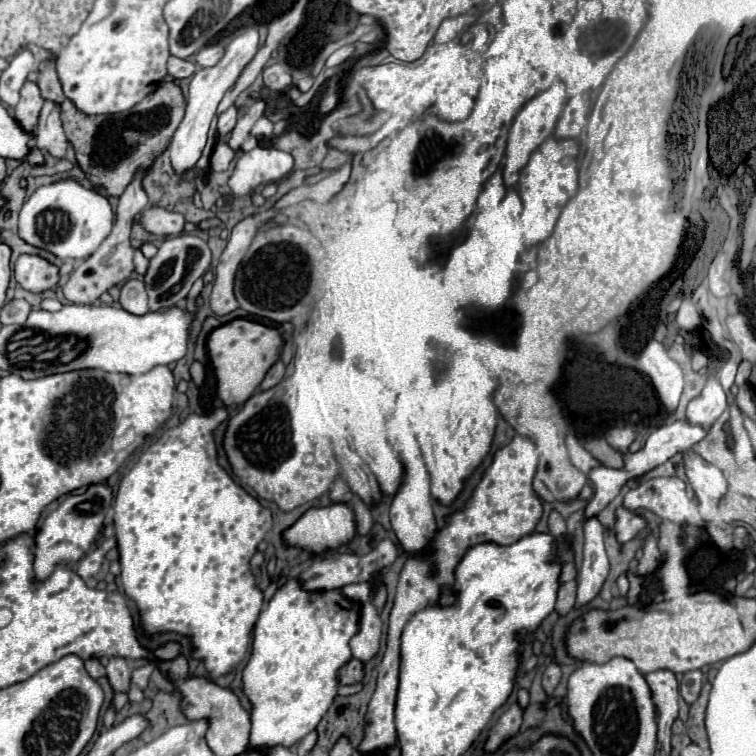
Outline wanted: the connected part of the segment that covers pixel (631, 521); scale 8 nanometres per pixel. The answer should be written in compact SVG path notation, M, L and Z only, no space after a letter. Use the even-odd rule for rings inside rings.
M618 508L616 516L618 516L618 520L616 520L618 542L632 540L646 526L646 522L640 516L636 516L632 510L626 510L626 508Z

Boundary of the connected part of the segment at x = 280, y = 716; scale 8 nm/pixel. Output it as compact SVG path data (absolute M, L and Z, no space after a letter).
M292 578L276 590L256 622L252 654L242 674L244 692L252 702L252 744L280 744L290 748L318 726L336 698L340 686L338 670L352 660L348 642L360 628L358 620L360 604L346 598L340 588L304 590L302 580Z

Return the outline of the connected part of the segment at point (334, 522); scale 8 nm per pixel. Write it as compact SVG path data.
M330 504L326 508L308 510L292 528L284 532L288 544L310 552L338 548L356 534L354 514L348 504Z

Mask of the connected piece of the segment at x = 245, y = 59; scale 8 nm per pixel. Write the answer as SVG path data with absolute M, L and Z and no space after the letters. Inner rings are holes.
M250 28L244 34L236 36L226 46L226 54L222 56L222 60L216 66L212 66L212 68L200 68L192 76L190 88L188 88L188 100L186 100L186 114L184 114L184 120L180 122L180 126L174 132L172 142L170 142L170 160L172 160L172 166L174 166L174 170L178 174L182 174L182 172L186 172L186 170L190 170L190 168L196 166L196 162L198 162L198 158L202 154L202 148L206 144L210 122L216 116L216 108L218 108L224 92L234 86L234 82L238 80L238 76L242 74L242 70L246 68L246 64L256 56L258 48L260 48L258 30Z

